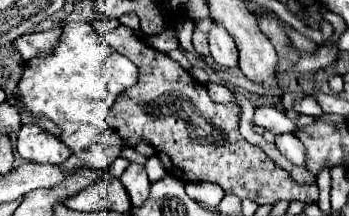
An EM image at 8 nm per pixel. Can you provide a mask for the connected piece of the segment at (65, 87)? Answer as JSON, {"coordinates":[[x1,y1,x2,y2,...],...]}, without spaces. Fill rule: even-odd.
{"coordinates":[[70,22,68,28,62,32,58,46,52,54,46,57,36,57,24,63,22,77,18,83,19,94,22,96,26,110,34,114,44,114,54,120,62,130,62,142,72,150,74,156,84,160,84,166,90,168,110,168,110,164,120,156,120,138,108,126,106,118,116,100,116,96,126,88,122,84,136,84,138,82,138,68,126,56,116,52,88,22]]}

